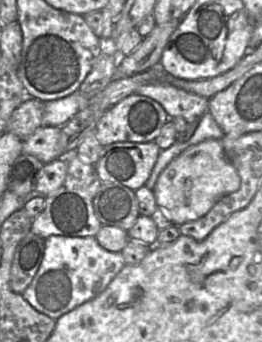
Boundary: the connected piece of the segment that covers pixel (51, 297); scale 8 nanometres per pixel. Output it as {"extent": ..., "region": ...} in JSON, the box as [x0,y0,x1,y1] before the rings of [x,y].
{"extent":[21,235,126,320],"region":[[[50,235],[44,241],[40,266],[21,295],[34,309],[54,320],[103,293],[126,266],[121,253],[102,248],[95,237]]]}

